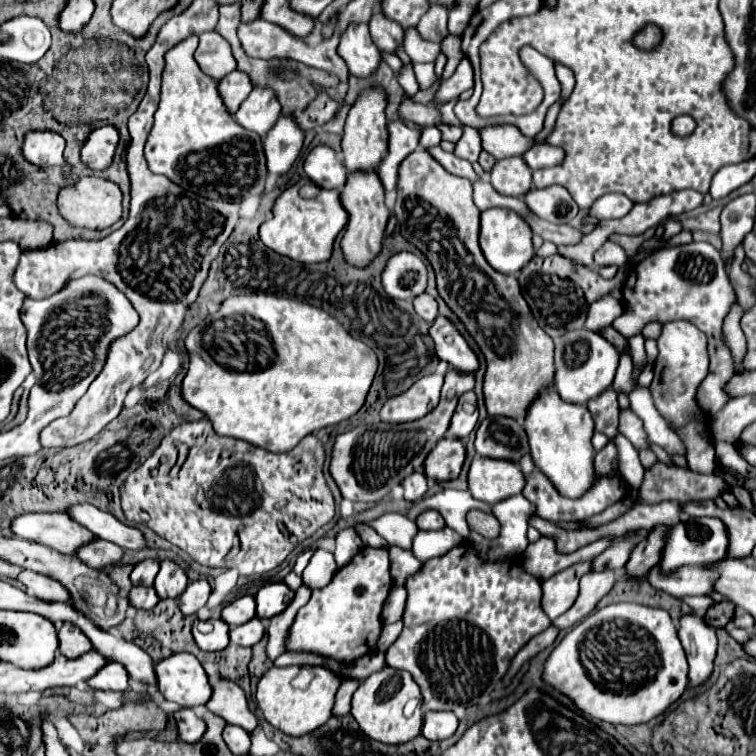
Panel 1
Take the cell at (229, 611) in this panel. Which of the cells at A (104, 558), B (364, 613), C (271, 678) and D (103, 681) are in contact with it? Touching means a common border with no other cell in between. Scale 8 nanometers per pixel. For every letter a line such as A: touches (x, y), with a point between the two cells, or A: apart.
A: apart
B: apart
C: apart
D: apart

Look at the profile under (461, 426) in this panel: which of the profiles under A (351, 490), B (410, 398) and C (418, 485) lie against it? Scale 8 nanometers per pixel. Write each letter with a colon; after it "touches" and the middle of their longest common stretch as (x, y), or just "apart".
A: touches (457, 403)
B: apart
C: apart

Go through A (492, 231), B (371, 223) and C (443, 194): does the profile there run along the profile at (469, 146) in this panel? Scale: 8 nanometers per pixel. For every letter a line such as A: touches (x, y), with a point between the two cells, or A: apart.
A: apart
B: apart
C: apart

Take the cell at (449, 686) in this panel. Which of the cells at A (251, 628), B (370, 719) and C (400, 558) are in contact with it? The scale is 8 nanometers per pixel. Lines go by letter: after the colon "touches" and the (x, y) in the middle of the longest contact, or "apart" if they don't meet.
A: apart
B: touches (410, 675)
C: touches (416, 574)

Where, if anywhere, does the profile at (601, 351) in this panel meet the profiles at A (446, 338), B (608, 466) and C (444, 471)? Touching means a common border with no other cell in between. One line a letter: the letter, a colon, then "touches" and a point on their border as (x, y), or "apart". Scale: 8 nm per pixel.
A: apart
B: apart
C: apart

